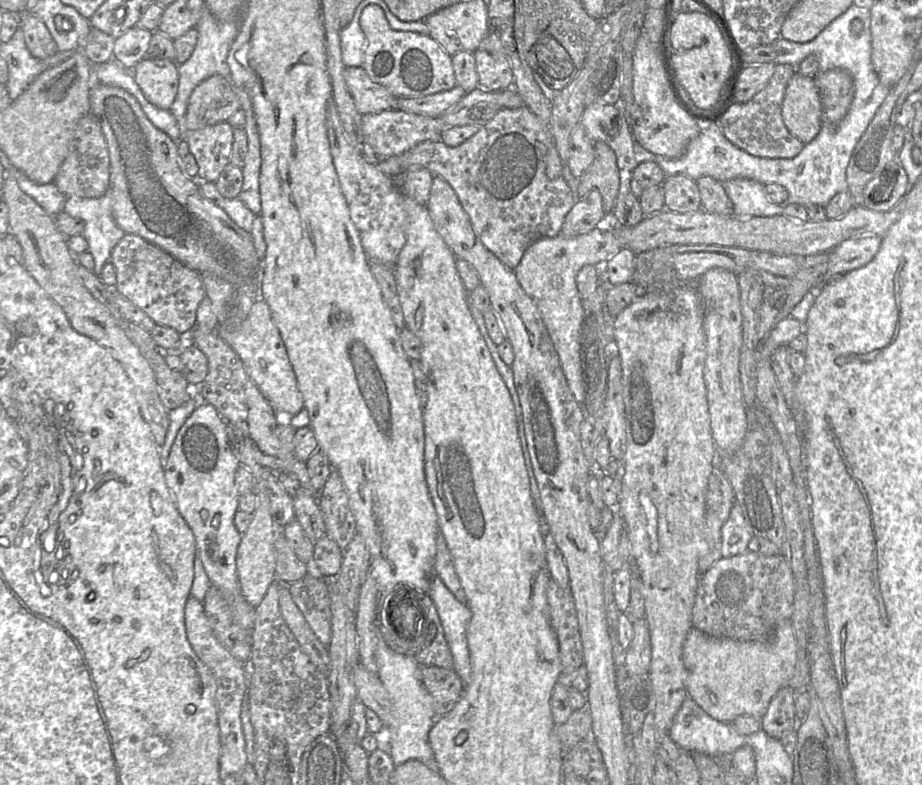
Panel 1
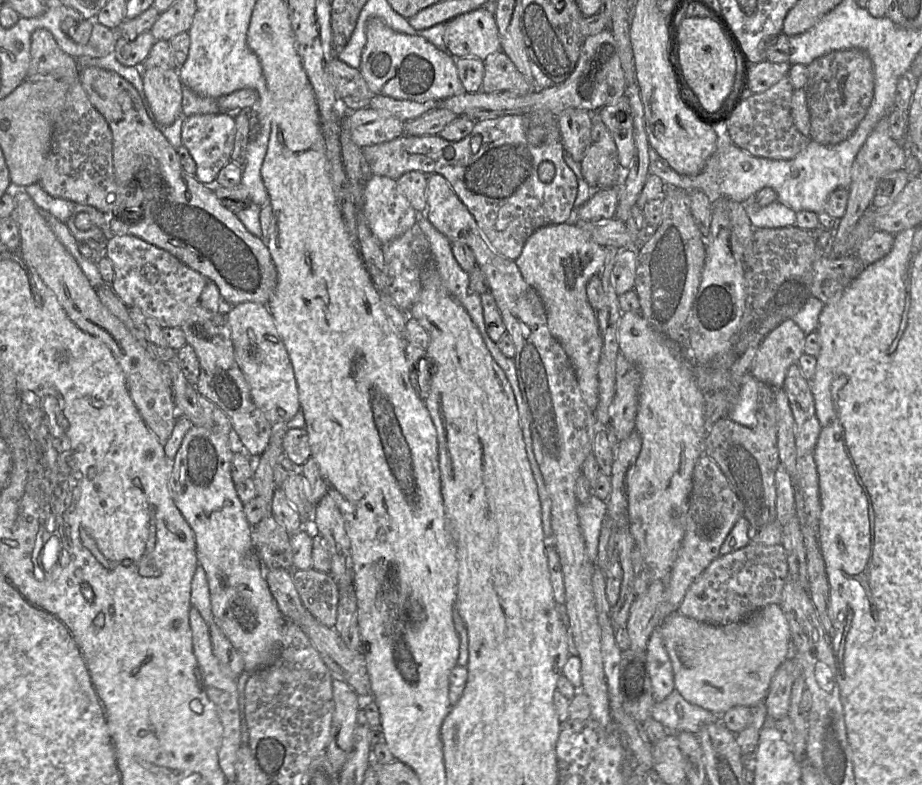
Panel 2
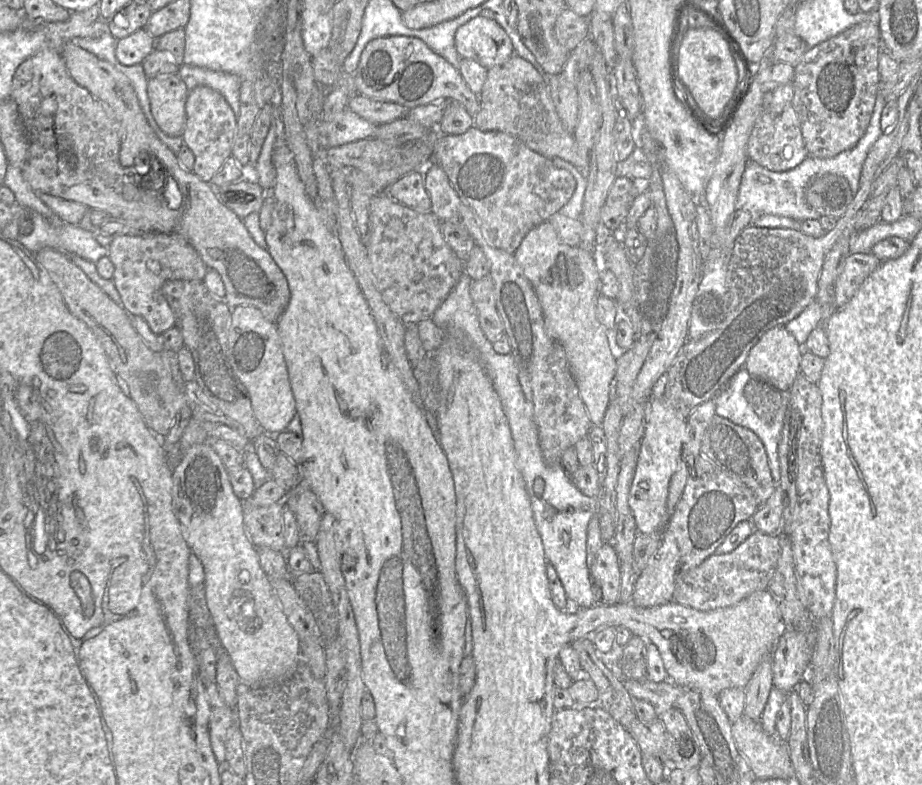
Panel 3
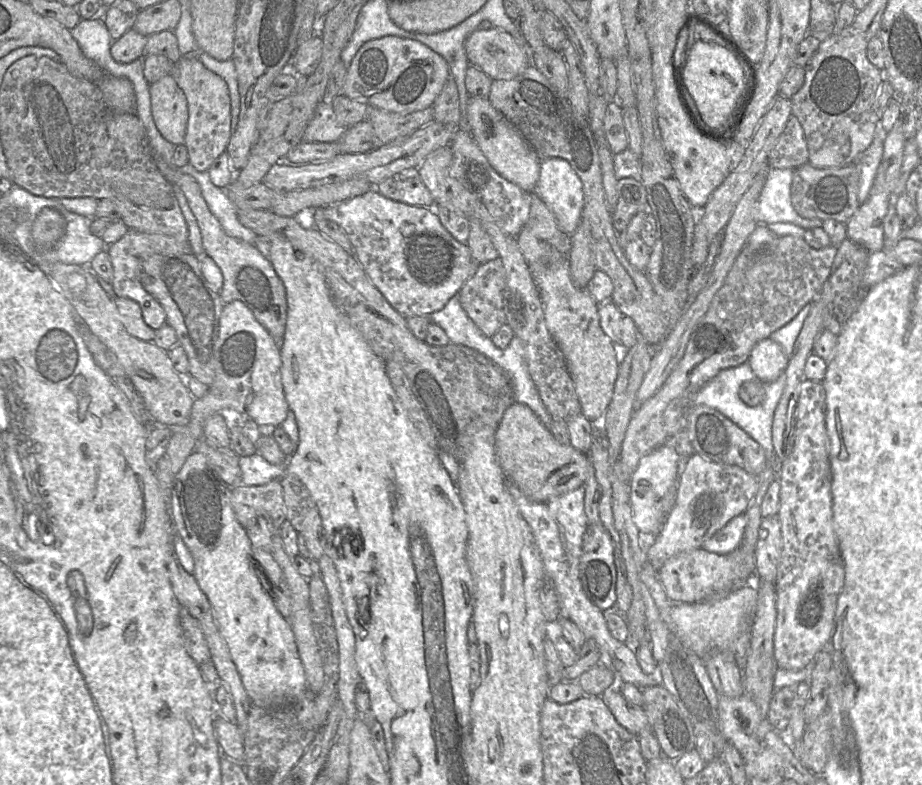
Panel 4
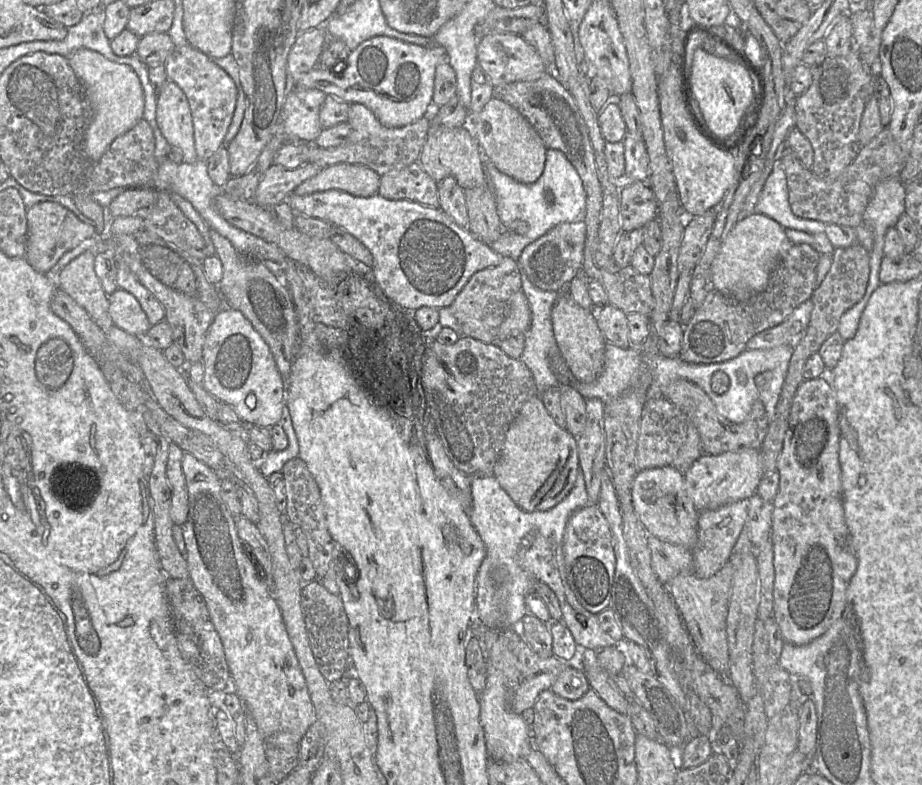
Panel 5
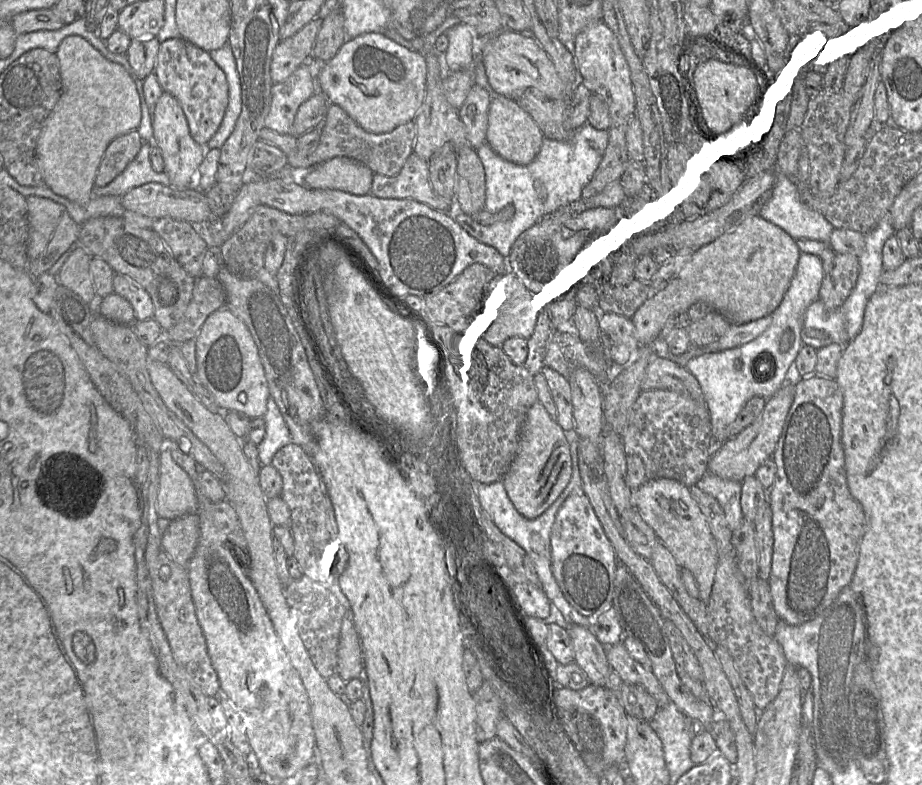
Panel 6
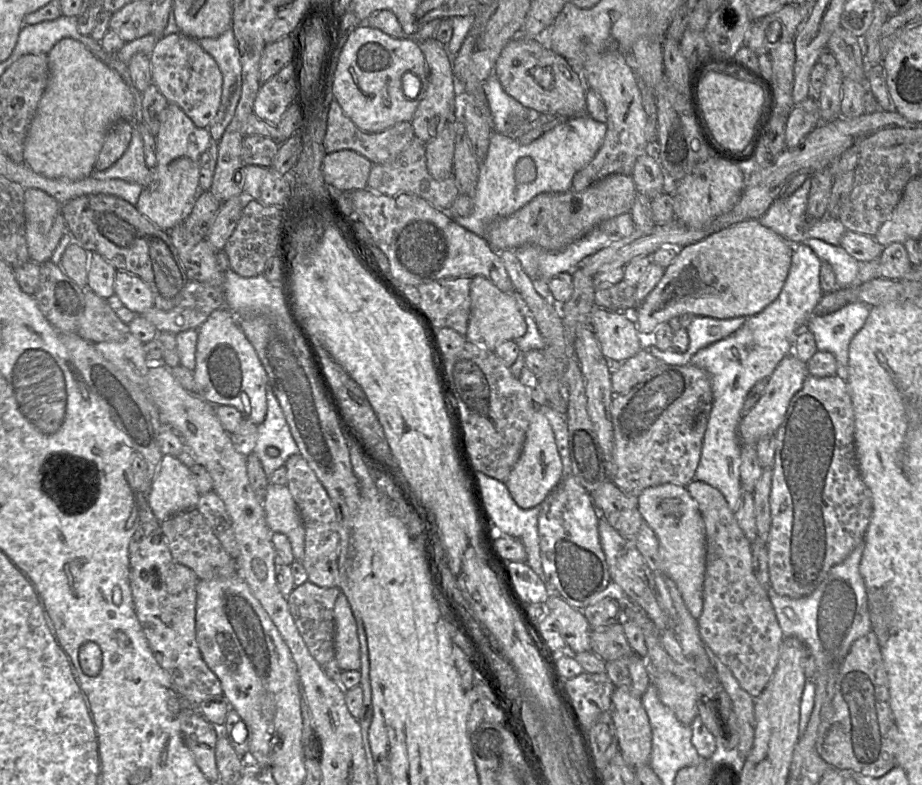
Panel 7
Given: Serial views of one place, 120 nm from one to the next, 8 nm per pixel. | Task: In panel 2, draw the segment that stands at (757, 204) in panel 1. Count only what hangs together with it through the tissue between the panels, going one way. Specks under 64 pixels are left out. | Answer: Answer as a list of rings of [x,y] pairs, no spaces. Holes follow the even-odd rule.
[[[749,200],[744,203],[744,206],[755,229],[783,228],[796,225],[796,212],[778,201],[762,207]]]

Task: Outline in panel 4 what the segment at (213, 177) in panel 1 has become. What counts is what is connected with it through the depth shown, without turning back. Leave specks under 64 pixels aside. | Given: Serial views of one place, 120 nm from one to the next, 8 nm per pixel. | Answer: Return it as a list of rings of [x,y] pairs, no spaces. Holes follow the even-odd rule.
[[[197,55],[181,56],[173,65],[171,75],[183,91],[188,105],[188,122],[185,133],[184,145],[189,154],[189,164],[199,172],[207,172],[213,162],[226,152],[231,138],[231,101],[227,83],[223,78],[207,69],[197,58]]]

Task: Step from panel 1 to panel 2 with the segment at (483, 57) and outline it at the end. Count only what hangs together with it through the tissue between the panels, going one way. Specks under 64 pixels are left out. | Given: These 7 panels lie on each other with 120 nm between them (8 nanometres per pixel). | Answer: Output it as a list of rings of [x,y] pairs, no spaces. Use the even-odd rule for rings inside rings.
[[[502,50],[492,54],[483,62],[484,76],[481,91],[486,93],[510,91],[516,94],[534,91],[534,84],[530,84],[524,78]]]

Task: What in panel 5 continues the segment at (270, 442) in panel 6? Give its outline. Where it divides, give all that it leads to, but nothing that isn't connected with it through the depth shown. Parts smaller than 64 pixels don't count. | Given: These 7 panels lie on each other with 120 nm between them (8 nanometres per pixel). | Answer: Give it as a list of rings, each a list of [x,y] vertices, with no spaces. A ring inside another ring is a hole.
[[[286,404],[283,407],[282,416],[278,425],[282,427],[288,438],[287,447],[282,451],[264,452],[260,459],[252,462],[265,478],[269,477],[272,473],[281,472],[287,461],[298,457],[298,441]]]

